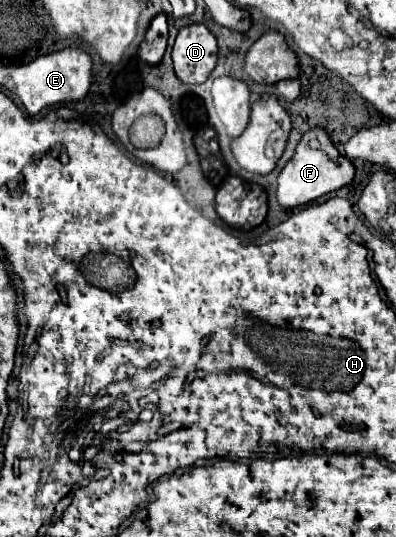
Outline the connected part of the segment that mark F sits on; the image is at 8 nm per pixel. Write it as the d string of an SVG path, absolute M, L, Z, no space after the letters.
M313 128L307 134L303 134L301 142L295 148L293 160L289 160L289 164L281 170L277 200L283 208L295 208L351 184L353 176L355 176L355 166L351 164L351 160L337 152L329 134L323 128Z

